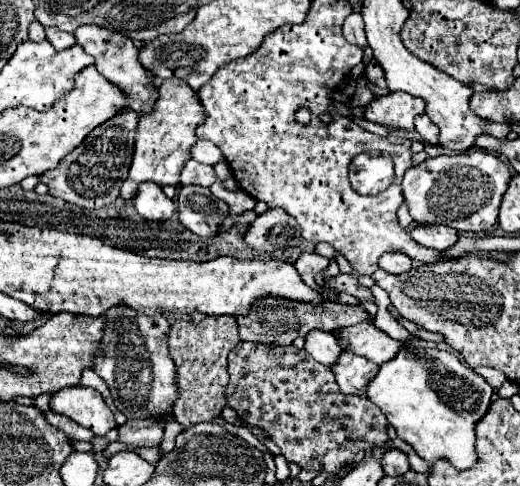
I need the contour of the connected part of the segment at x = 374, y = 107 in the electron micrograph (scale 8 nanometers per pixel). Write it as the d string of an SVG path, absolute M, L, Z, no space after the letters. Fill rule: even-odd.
M391 92L371 100L365 108L365 118L393 130L413 130L413 120L417 114L425 112L423 98L415 98L403 92Z

